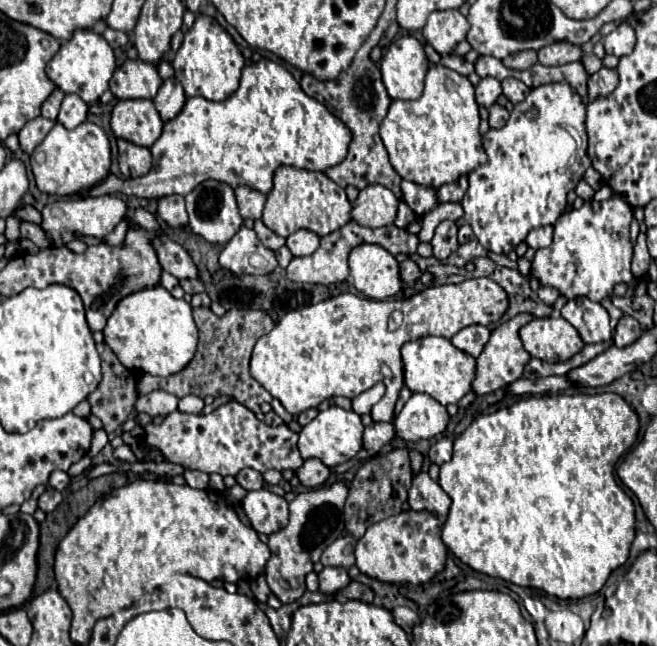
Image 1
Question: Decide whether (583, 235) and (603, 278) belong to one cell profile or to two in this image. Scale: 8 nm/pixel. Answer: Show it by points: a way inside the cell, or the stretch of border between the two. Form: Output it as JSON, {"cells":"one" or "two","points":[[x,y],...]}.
{"cells":"one","points":[[595,241],[599,279]]}

